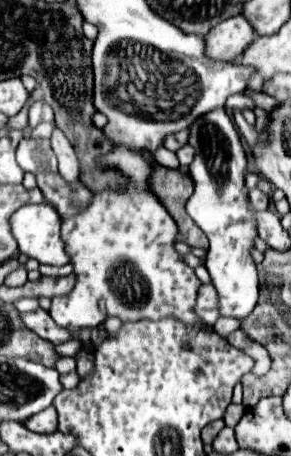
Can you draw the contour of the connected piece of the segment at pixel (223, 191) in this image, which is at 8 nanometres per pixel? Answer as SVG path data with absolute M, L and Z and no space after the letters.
M224 107L198 117L190 125L188 143L196 151L194 161L188 169L196 189L186 203L186 211L192 221L208 235L210 241L206 269L218 291L220 315L242 321L254 311L258 301L258 273L256 263L250 255L250 249L254 247L254 237L258 233L244 189L246 153L240 143L240 135Z

